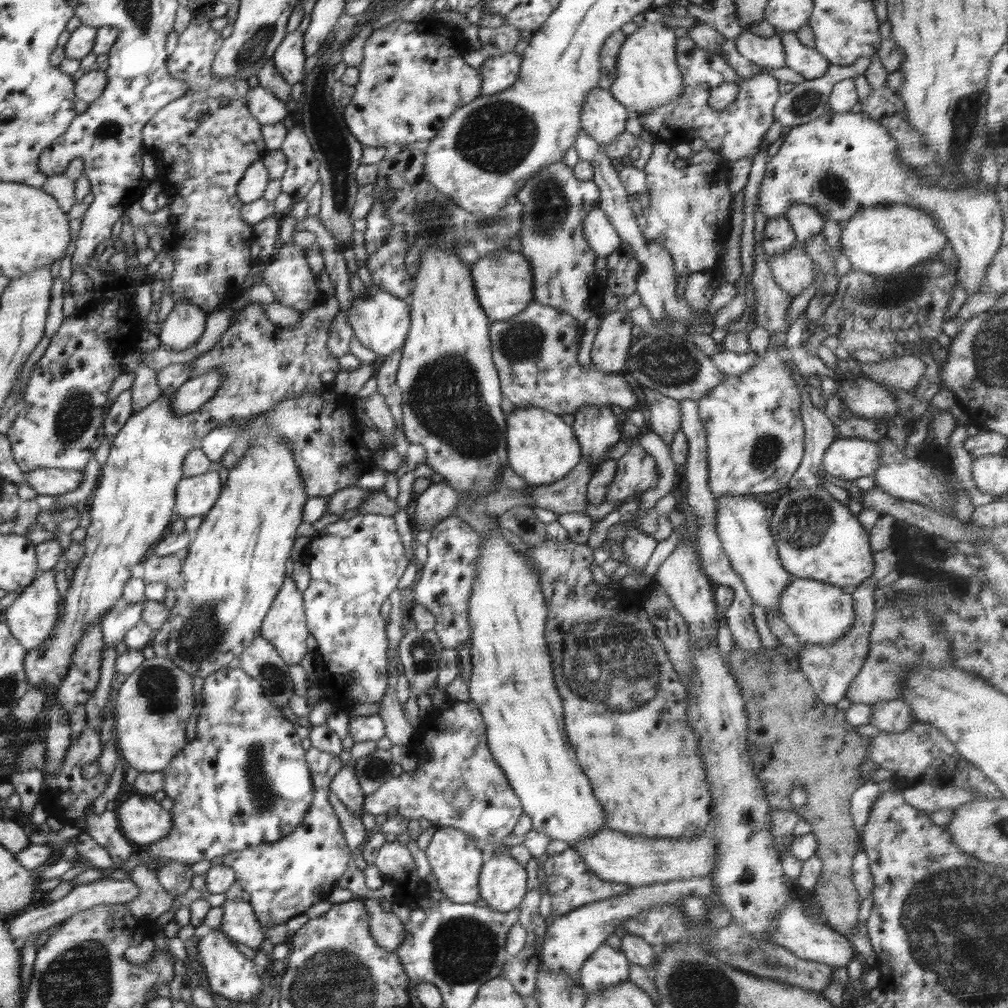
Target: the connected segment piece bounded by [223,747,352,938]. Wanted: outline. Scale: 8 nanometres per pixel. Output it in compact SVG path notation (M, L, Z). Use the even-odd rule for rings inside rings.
M310 747L305 751L305 758L312 775L312 786L314 787L314 798L302 818L302 822L292 830L292 832L280 840L254 845L244 850L232 850L224 853L224 863L235 871L236 881L242 885L246 894L246 900L252 906L256 915L261 932L266 934L270 928L286 924L292 916L305 914L314 904L328 901L330 891L338 886L338 881L345 876L349 870L348 860L352 851L346 844L343 828L340 826L340 819L328 799L330 783L338 769L342 767L339 755L329 752L322 752L318 748Z

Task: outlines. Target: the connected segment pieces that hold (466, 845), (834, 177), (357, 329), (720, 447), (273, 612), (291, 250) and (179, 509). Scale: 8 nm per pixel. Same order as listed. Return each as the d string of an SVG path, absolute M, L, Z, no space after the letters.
M438 826L424 849L443 896L448 896L449 900L459 904L476 903L480 899L478 882L485 863L482 846L473 837L454 827Z
M862 111L831 113L820 116L812 122L787 129L785 132L786 136L778 153L770 158L766 165L764 180L758 192L760 212L767 220L785 216L792 202L812 206L823 219L837 222L848 221L860 210L876 204L894 202L910 205L928 213L935 220L936 227L944 232L947 240L952 244L958 258L957 282L962 284L968 296L980 293L980 285L988 271L988 265L1001 246L1002 228L1004 228L1002 206L995 187L988 186L984 182L976 185L976 188L963 188L963 190L950 190L944 183L934 186L934 182L928 181L922 174L919 176L912 173L910 166L902 167L900 157L896 155L898 150L896 139L890 135L888 128L880 125L878 119L872 119Z
M382 289L372 296L366 296L366 298L364 292L361 296L354 296L352 308L347 312L353 336L358 338L366 348L374 350L378 354L379 360L396 350L401 350L404 346L411 324L408 299L401 299Z
M768 344L764 358L746 372L718 384L709 395L697 401L697 412L706 432L708 488L715 498L770 493L785 487L798 470L805 452L805 430L801 416L800 392L776 348Z
M290 577L284 578L276 598L264 620L262 626L259 629L259 634L262 637L268 639L270 643L274 645L276 651L278 651L281 660L290 665L300 665L300 662L306 656L308 648L306 647L306 639L310 632L306 626L305 608L303 604L303 594L296 588L296 583Z
M286 243L277 248L275 255L263 272L262 281L272 290L278 303L291 306L294 310L299 310L300 313L324 303L327 298L316 284L316 276L308 266L305 250L298 244Z
M211 469L198 476L182 478L176 488L174 515L186 519L210 513L222 487L218 470Z

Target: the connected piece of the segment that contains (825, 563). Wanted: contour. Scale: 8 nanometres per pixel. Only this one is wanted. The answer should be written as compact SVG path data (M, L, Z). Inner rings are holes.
M822 487L798 488L782 495L769 521L782 566L795 577L818 580L845 589L860 586L874 572L869 535L848 506Z

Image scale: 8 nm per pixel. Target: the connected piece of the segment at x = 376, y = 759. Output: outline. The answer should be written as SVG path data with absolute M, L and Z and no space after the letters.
M378 748L375 752L354 760L356 777L364 796L372 794L382 783L392 777L394 765L390 751Z

